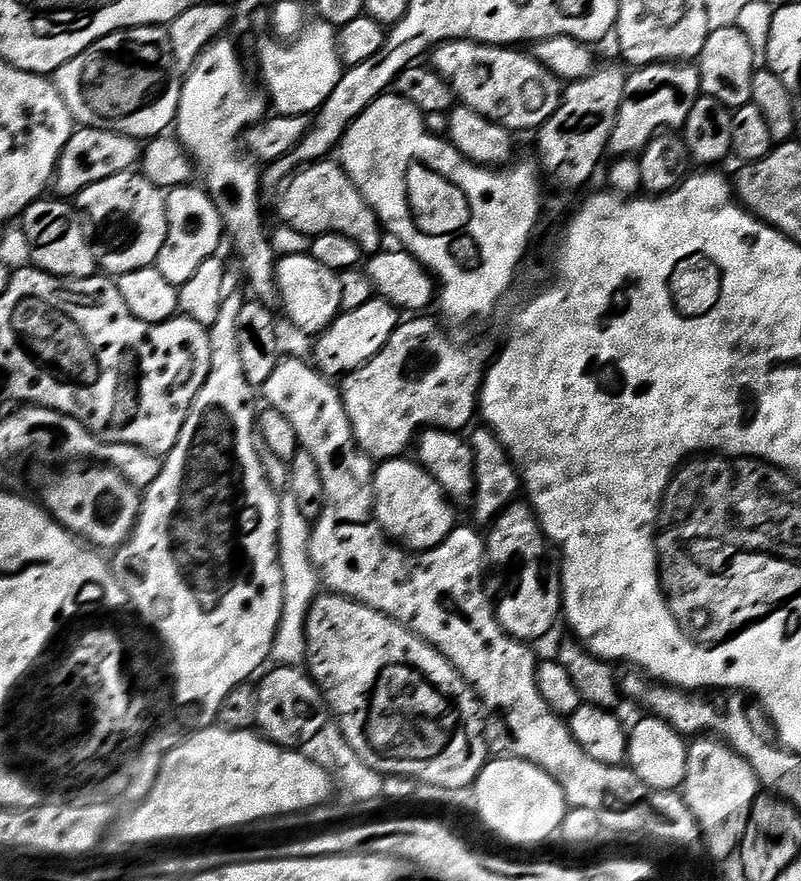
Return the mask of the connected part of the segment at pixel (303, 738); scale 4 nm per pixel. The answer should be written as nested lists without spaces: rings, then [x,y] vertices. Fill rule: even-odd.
[[[276,666],[273,672],[263,673],[264,681],[256,688],[256,728],[274,744],[289,750],[299,749],[300,744],[312,744],[316,735],[330,724],[330,709],[324,699],[324,693],[311,675],[300,666]]]

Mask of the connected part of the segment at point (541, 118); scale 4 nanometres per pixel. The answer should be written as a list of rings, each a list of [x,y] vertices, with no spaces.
[[[451,40],[439,44],[430,53],[430,64],[436,73],[445,80],[456,93],[459,103],[463,107],[474,110],[490,122],[507,128],[513,134],[524,132],[527,128],[539,130],[543,124],[560,108],[564,99],[565,85],[542,62],[536,60],[535,55],[528,56],[524,50],[517,50],[512,46],[497,46],[495,44],[476,44],[473,40]]]

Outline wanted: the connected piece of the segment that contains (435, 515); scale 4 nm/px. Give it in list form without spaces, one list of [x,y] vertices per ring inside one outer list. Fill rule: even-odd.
[[[415,459],[385,460],[375,474],[376,520],[395,543],[417,554],[428,554],[457,527],[453,505],[446,499],[442,486]]]

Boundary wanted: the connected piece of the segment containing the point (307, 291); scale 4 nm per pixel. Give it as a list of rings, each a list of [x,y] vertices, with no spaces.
[[[310,254],[301,256],[280,256],[276,262],[276,281],[280,290],[280,308],[288,320],[309,338],[327,332],[342,311],[342,282],[340,273],[322,266]]]

